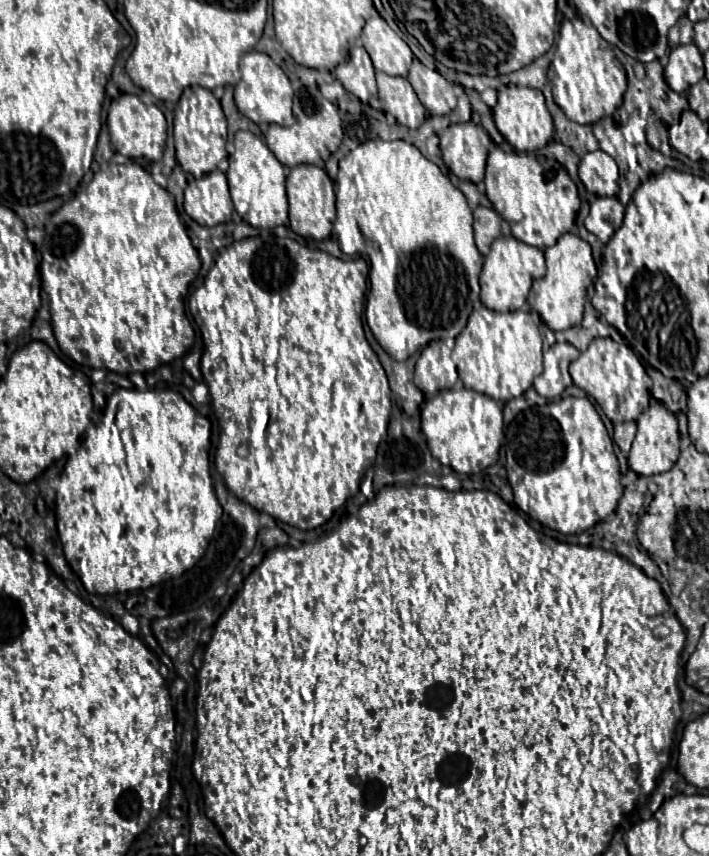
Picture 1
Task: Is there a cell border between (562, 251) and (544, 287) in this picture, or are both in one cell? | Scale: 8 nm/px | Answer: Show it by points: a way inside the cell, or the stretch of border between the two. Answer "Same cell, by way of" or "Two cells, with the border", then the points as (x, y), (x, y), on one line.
Same cell, by way of (561, 275), (550, 279)

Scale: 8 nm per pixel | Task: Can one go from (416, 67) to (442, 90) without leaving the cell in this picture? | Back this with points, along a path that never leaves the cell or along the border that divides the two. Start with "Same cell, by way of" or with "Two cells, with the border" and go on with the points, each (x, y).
Same cell, by way of (430, 83)

